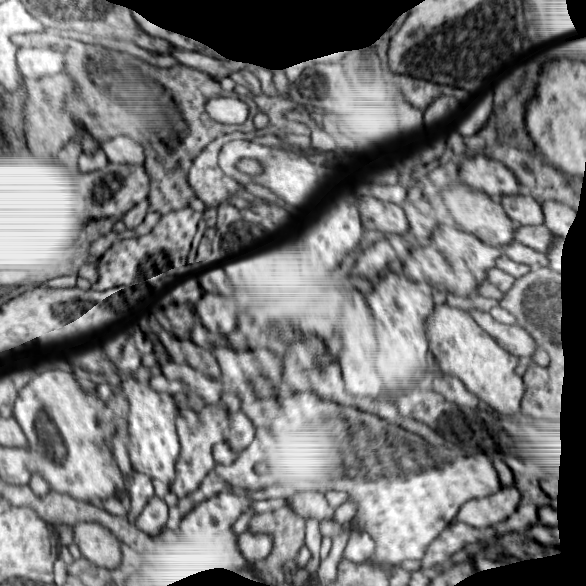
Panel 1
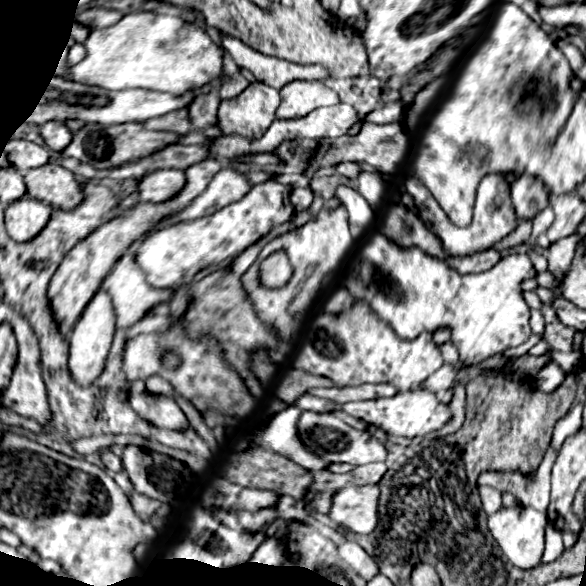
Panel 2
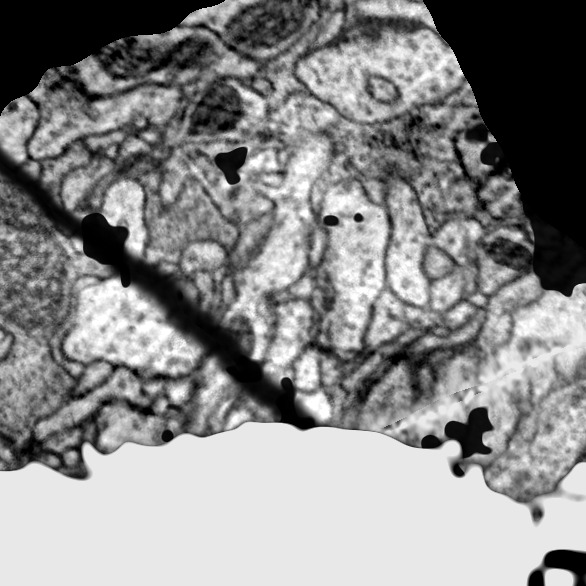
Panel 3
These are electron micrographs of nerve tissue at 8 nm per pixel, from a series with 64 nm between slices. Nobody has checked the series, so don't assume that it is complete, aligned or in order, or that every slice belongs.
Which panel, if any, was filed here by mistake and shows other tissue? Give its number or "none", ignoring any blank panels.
none

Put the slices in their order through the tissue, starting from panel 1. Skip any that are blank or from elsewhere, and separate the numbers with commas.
1, 2, 3

